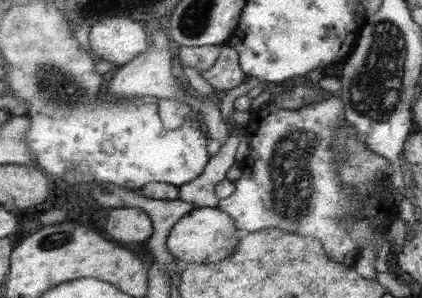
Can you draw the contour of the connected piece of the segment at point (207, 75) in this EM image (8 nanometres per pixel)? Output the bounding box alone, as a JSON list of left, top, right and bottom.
[200,43,252,95]

